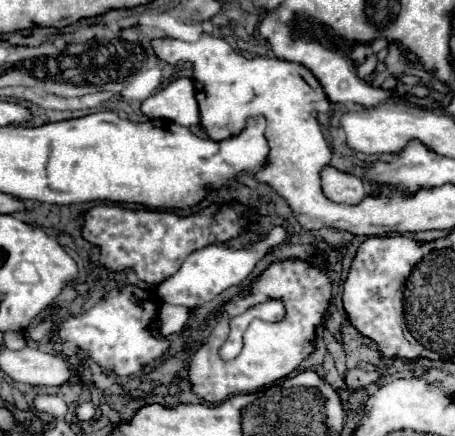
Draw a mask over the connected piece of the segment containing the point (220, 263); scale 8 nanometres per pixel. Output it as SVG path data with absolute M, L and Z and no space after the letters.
M274 226L270 230L270 236L264 240L264 242L258 242L254 244L252 248L242 248L242 250L230 250L228 246L220 246L220 244L214 244L214 246L206 246L202 250L196 250L192 252L184 264L180 266L180 270L176 274L172 274L168 280L164 280L162 284L156 286L156 294L160 300L164 300L166 304L180 304L180 306L186 306L186 308L198 308L210 300L214 300L218 294L222 294L226 288L230 286L238 286L242 284L254 264L264 256L266 248L274 248L274 246L280 246L282 242L286 242L286 228L284 226Z

